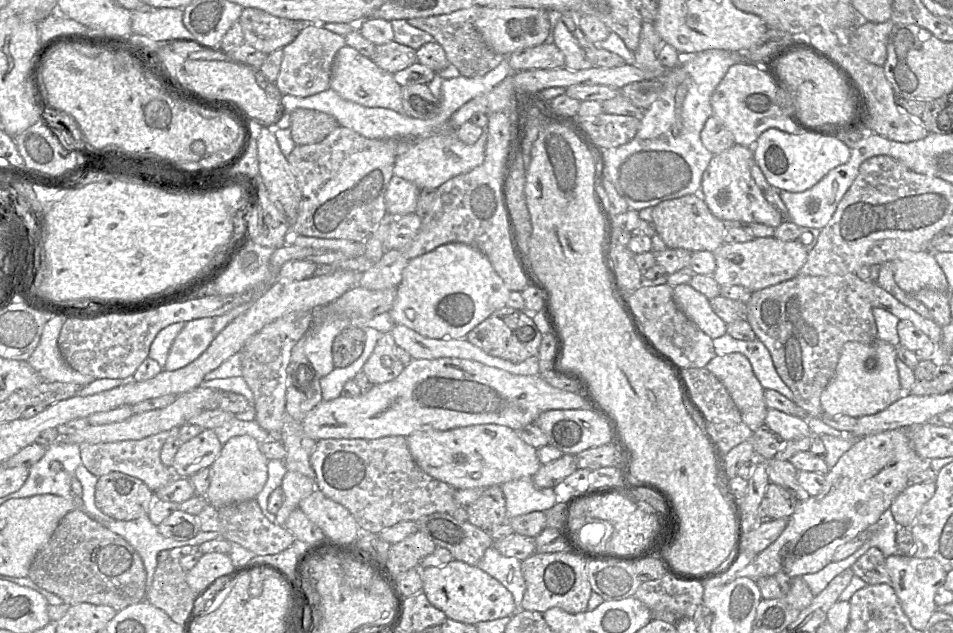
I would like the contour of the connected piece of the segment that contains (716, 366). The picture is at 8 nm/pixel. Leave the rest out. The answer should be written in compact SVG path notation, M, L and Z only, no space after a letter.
M741 353L716 355L706 365L726 388L743 422L752 432L765 424L767 406L764 388L755 376L750 361Z

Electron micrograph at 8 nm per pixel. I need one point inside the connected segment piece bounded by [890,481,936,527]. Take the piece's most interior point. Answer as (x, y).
(906, 506)

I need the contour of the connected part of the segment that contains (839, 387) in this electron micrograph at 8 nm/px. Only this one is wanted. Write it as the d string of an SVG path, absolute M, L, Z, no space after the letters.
M878 338L870 344L846 342L841 348L834 376L820 396L823 413L858 419L883 411L896 402L902 396L896 359L896 347Z

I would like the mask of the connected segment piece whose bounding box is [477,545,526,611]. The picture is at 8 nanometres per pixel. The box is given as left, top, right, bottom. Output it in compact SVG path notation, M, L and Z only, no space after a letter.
M492 545L489 548L487 548L482 559L479 561L477 567L489 574L491 577L498 580L507 590L511 592L516 606L516 611L523 610L521 608L521 602L526 590L526 583L521 572L521 561L514 557L503 556Z

